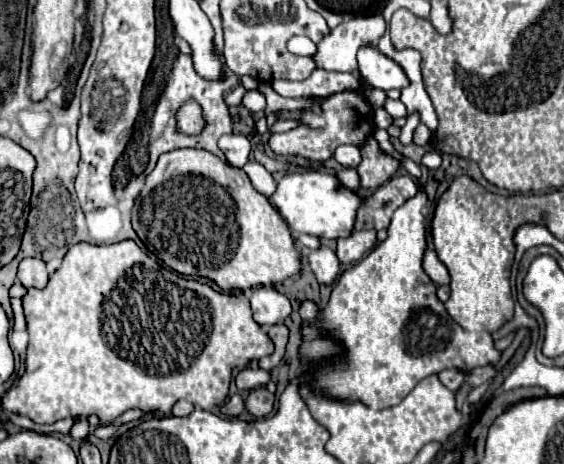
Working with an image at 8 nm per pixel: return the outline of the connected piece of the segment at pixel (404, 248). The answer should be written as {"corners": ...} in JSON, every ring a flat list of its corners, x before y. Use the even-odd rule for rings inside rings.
{"corners":[[419,186,417,196,407,200,401,208,395,210,391,224,387,228,387,238,373,248,363,260,345,270,331,292,329,304,323,308,321,326,331,332,337,340,345,344,347,356,339,362,327,364,309,378,311,386,327,396,343,400,359,400,371,408,389,408,399,404,425,376,439,374,445,368,457,368,469,372,477,366,497,364,501,352,495,350,491,334,479,336,463,330,457,322,449,318,443,308,443,302,437,298,437,286,421,268,425,252,425,216,423,206,427,202,427,192]]}

